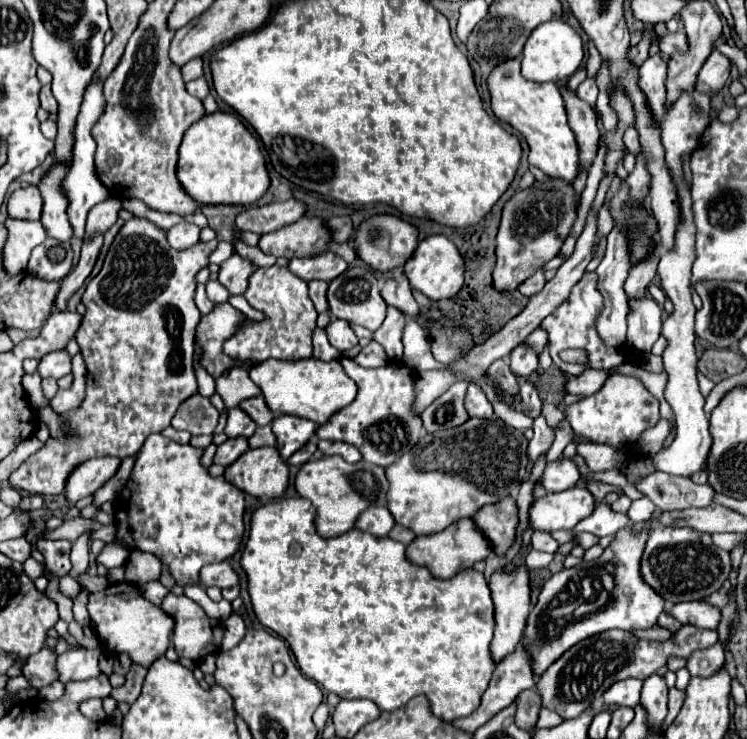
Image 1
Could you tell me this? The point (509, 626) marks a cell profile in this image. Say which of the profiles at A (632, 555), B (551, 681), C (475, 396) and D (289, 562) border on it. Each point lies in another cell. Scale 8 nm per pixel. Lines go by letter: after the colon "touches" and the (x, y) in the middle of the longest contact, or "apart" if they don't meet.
A: touches (525, 624)
B: apart
C: apart
D: touches (494, 623)

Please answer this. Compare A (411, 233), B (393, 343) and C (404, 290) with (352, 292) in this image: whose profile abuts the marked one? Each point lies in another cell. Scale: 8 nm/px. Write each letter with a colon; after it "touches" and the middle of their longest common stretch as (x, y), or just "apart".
A: touches (367, 265)
B: touches (383, 320)
C: touches (381, 294)

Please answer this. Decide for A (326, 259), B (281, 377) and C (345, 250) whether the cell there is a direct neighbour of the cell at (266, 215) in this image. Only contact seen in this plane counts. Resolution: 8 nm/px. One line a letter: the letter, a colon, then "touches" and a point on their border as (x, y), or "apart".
A: apart
B: apart
C: touches (283, 226)

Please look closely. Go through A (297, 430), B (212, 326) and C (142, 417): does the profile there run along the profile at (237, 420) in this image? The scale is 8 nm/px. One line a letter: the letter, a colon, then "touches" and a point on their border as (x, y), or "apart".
A: apart
B: apart
C: apart

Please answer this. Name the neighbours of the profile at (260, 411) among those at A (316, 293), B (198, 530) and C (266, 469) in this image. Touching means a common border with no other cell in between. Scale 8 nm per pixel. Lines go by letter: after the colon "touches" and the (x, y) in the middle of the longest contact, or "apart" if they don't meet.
A: apart
B: apart
C: apart

